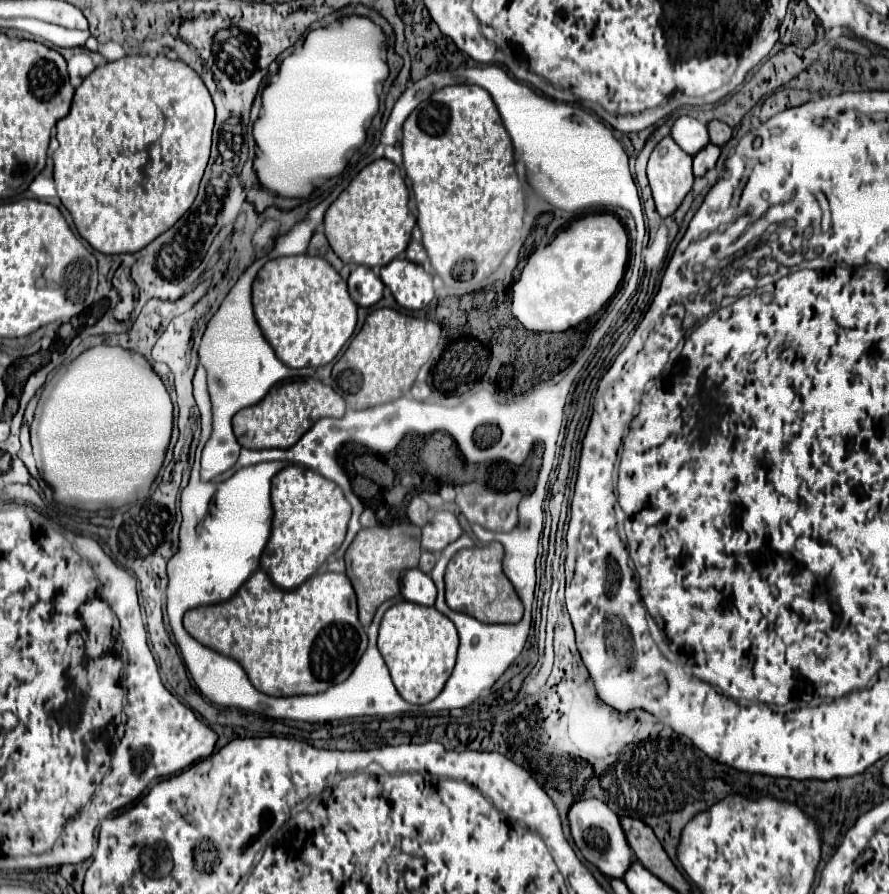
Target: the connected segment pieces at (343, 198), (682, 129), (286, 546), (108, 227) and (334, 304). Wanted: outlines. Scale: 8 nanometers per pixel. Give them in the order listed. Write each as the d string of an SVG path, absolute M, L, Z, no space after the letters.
M389 159L369 163L325 211L325 237L335 255L345 263L365 267L383 267L393 261L409 245L411 229L415 227L407 201L409 193L397 165Z
M687 115L675 119L671 127L671 137L689 155L695 155L699 149L703 149L709 143L707 127Z
M287 465L271 483L273 525L271 537L261 555L261 569L281 589L293 589L307 581L317 567L339 549L347 533L351 505L333 481L303 465Z
M127 55L119 61L111 61L105 65L99 65L89 77L83 79L83 83L75 89L71 111L67 117L63 117L57 123L57 141L59 149L53 153L53 163L55 163L55 185L57 185L57 195L65 209L71 213L73 223L79 231L79 235L99 253L107 255L117 255L117 253L133 253L149 245L157 235L167 231L195 201L199 181L203 177L205 165L209 161L209 149L211 149L211 131L213 131L213 121L215 121L215 107L211 101L211 95L201 81L201 77L183 61L179 59L169 59L169 57L149 57L149 55Z
M309 255L267 261L253 281L253 311L277 359L295 369L333 361L357 325L357 305L347 293L347 283L329 263Z

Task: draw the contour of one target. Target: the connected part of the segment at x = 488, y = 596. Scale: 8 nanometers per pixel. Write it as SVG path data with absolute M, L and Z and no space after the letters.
M491 541L483 547L461 549L453 555L445 571L445 601L453 611L467 613L481 623L517 623L523 617L523 605L501 569L503 545Z

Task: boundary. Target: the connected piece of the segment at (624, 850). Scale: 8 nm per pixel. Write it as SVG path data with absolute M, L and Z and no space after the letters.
M585 799L585 801L575 801L569 807L569 827L571 827L571 837L583 857L599 867L599 871L607 877L623 877L625 871L629 869L633 855L631 847L623 835L623 829L619 825L619 817L603 803L597 799Z

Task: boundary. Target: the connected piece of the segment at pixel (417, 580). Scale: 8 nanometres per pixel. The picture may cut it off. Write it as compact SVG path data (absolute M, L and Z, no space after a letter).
M407 569L403 575L403 597L407 601L427 605L431 607L437 597L437 589L427 573L421 573L419 569Z

